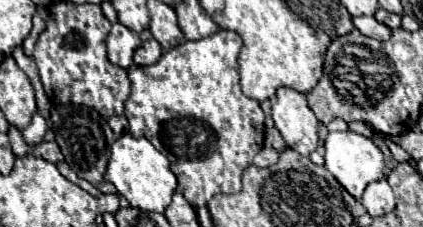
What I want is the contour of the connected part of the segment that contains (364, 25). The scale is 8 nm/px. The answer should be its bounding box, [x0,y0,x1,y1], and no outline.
[353,17,391,41]

